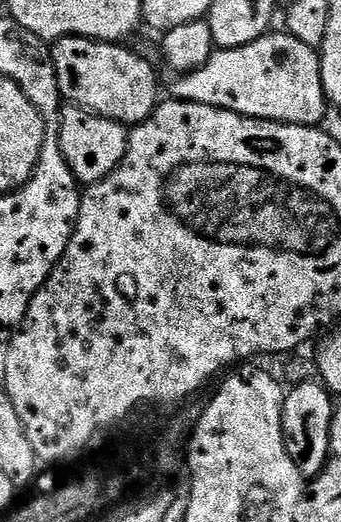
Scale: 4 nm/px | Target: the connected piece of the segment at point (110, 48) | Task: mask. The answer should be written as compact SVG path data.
M67 37L53 44L52 54L58 88L67 104L95 111L123 125L137 125L143 123L160 102L153 65L129 51L126 45Z

